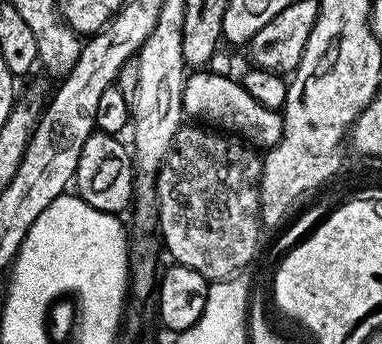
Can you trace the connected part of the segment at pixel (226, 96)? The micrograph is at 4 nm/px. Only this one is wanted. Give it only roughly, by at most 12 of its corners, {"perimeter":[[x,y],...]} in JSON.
{"perimeter":[[193,70],[184,115],[261,150],[281,140],[282,113],[232,75]]}

